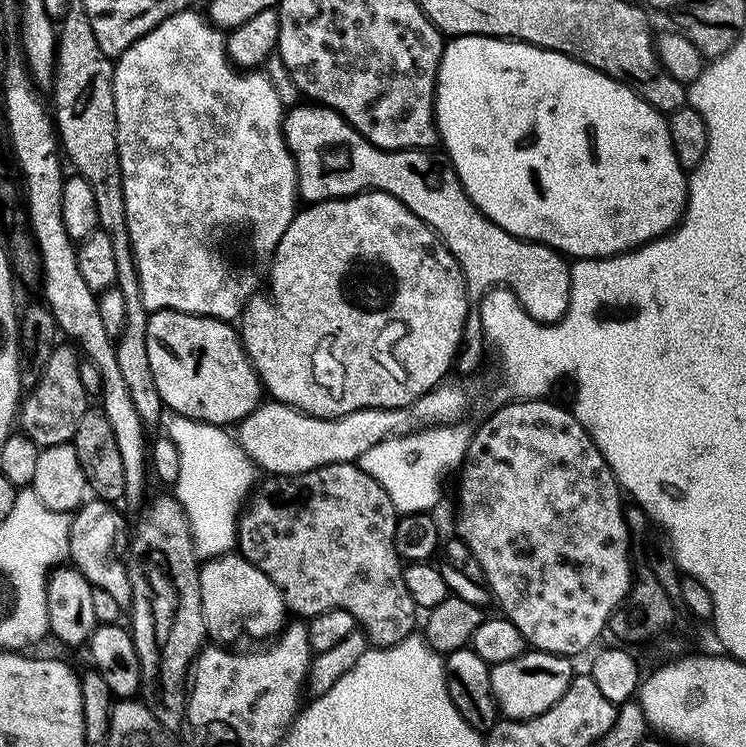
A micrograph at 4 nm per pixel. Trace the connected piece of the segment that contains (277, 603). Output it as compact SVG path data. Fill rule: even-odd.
M243 555L215 556L201 563L200 593L206 630L211 639L216 639L213 641L232 642L228 640L238 639L240 624L256 642L275 637L285 627L284 593L274 581L266 578L266 574L262 574L262 570L258 570L258 566L245 560Z

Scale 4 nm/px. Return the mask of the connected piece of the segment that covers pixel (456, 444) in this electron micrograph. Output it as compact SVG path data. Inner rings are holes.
M453 422L451 424L434 424L431 426L421 427L415 432L407 432L405 436L388 436L382 442L378 442L374 446L370 446L370 450L366 450L366 454L362 454L359 458L359 465L362 470L366 470L366 474L370 474L370 478L374 478L374 482L378 482L382 486L382 490L386 490L386 494L390 494L390 502L394 502L397 513L407 514L410 512L426 512L431 513L432 507L440 500L440 483L444 480L444 475L448 471L459 469L464 463L464 455L468 453L468 444L472 441L473 429L467 428L464 422Z

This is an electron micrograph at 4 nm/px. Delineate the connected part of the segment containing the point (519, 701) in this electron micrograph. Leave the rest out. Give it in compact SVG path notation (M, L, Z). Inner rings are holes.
M526 650L510 662L491 665L490 686L497 709L509 720L529 720L554 706L570 686L574 675L573 661L553 652Z

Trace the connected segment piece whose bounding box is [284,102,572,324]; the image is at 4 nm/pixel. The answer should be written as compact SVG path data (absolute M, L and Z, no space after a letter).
M304 102L285 111L284 140L288 143L288 149L296 163L296 186L301 201L339 200L342 196L355 196L357 192L390 194L398 198L398 202L406 205L414 215L422 218L426 226L430 226L436 237L443 242L446 250L450 250L462 270L469 297L485 296L491 288L509 288L526 310L526 314L530 314L530 318L534 318L539 324L557 324L566 314L570 306L572 281L569 261L555 248L533 240L522 240L486 218L486 214L482 214L482 210L474 206L451 167L443 159L435 160L431 151L403 148L391 152L374 146L369 140L362 138L362 134L351 128L332 108L315 102Z

